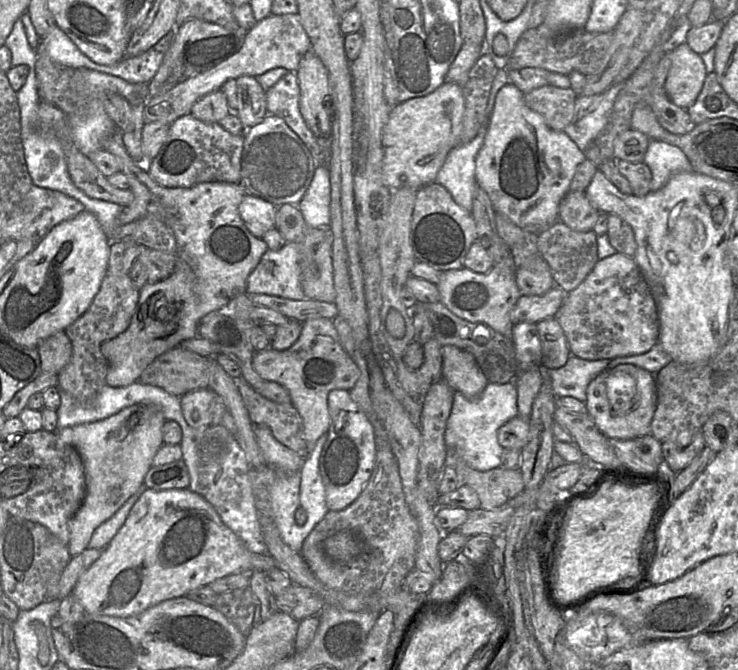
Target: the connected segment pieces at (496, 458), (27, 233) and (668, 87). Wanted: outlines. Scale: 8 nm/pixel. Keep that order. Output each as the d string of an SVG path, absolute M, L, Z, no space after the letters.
M489 382L475 399L455 392L445 431L447 448L458 450L466 463L477 471L486 472L501 467L504 449L498 442L498 430L507 421L518 416L517 397L514 382Z
M33 185L23 199L8 214L1 229L2 244L12 240L32 239L40 241L53 227L77 216L85 210L77 199L57 190Z
M683 43L671 52L671 67L664 88L674 104L688 109L700 94L706 76L701 55Z

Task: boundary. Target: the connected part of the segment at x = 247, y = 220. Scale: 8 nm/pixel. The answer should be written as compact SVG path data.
M246 194L239 205L240 216L246 228L257 238L276 227L276 207L271 202Z

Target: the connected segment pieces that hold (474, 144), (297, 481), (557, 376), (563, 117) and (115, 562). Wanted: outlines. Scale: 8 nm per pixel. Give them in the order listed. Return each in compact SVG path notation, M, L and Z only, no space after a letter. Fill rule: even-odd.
M487 125L474 139L457 145L446 157L434 182L444 186L454 201L468 211L473 208L476 156L483 145Z
M327 433L317 439L299 472L276 473L273 476L273 483L259 485L268 490L271 512L282 540L297 553L300 553L303 542L311 530L329 511L326 506L325 487L319 474L319 458L326 441ZM298 506L303 508L307 514L307 519L303 525L297 525L295 522L295 512Z
M571 354L563 367L548 371L548 386L556 398L573 397L585 403L589 383L616 359L588 360Z
M550 85L535 88L524 94L527 106L539 113L544 118L546 124L551 129L557 131L564 131L566 126L572 121L576 99L577 95L570 87L560 88Z
M189 488L146 489L100 557L79 577L72 593L88 613L124 618L137 615L164 600L186 596L190 591L208 586L226 575L254 569L268 571L275 567L271 555L249 551L201 495Z

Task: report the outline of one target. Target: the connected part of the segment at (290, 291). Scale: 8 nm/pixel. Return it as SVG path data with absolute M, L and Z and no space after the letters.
M286 242L278 250L267 250L247 279L248 295L267 294L291 300L306 298L301 288L301 268L299 264L300 243Z

